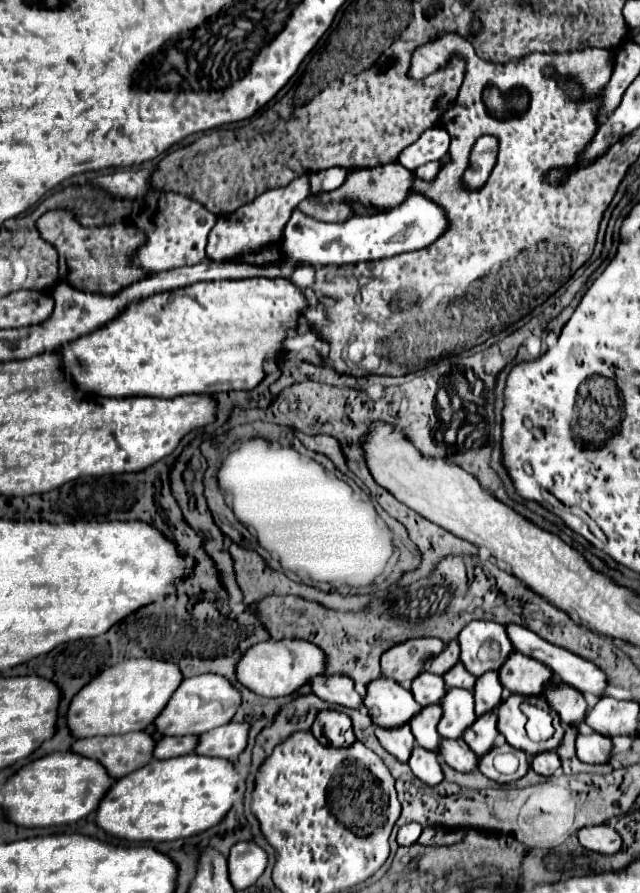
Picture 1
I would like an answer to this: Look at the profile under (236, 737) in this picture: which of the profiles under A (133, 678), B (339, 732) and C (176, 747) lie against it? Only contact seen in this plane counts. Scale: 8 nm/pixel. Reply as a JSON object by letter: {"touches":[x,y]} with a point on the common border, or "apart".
{"A":"apart","B":"apart","C":{"touches":[196,743]}}

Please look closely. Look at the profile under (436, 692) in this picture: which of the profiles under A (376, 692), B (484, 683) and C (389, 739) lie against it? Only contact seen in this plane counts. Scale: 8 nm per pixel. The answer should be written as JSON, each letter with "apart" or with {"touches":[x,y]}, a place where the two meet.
{"A":{"touches":[414,698]},"B":"apart","C":"apart"}

